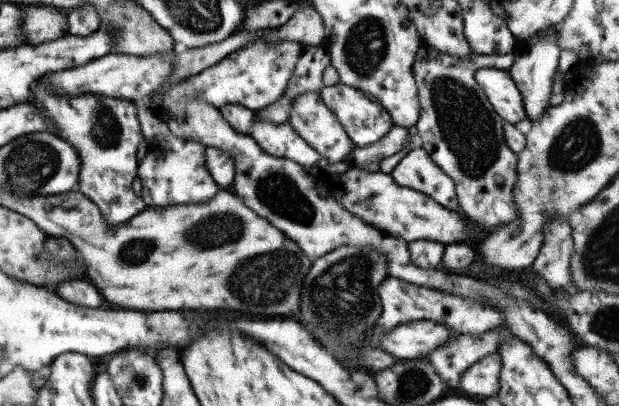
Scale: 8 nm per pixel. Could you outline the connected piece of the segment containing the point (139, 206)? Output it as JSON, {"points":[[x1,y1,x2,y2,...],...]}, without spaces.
{"points":[[36,80,30,86,30,92,34,92,34,90,36,90,36,100,33,96,31,101,34,107,40,109,48,121,52,121,54,129,58,131,58,136,62,140,68,141,76,147,76,151,80,155,79,184,76,189,95,202,104,216,106,224,110,228,127,224,133,216,147,210,148,207,144,199,137,196,132,190,132,183,138,176,138,145,144,140,135,103,126,99,102,96,102,94,82,94,76,98,64,98,64,96,56,98,56,96,46,94,46,90,50,92,50,88,46,88,40,80]]}

